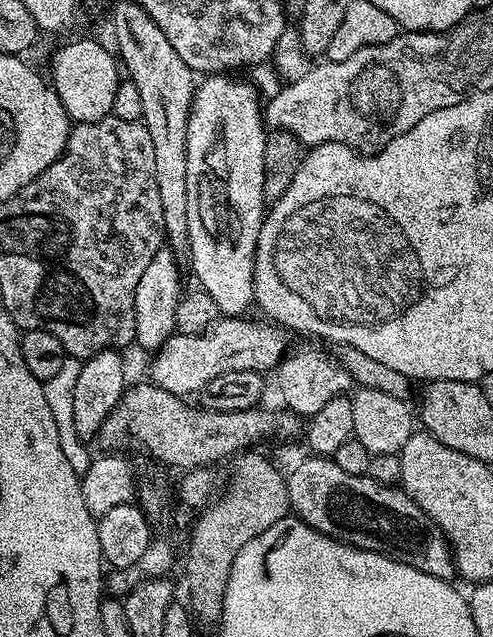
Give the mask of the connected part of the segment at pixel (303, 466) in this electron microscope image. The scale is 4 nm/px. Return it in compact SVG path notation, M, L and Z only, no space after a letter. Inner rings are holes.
M307 455L292 473L286 474L286 479L291 513L309 527L324 533L326 537L331 537L335 541L345 541L349 545L356 545L359 549L384 553L386 557L405 563L425 575L440 577L442 581L451 581L456 576L455 558L443 532L424 515L421 507L417 507L417 503L408 493L404 493L402 488L382 485L369 476L348 475L327 455ZM383 525L391 529L391 537L395 541L383 541Z

